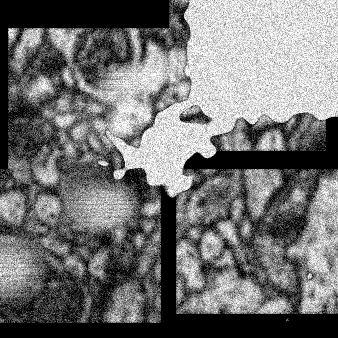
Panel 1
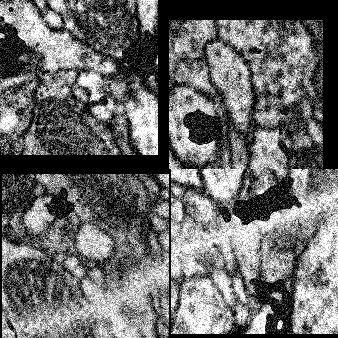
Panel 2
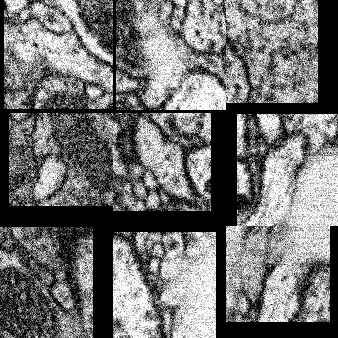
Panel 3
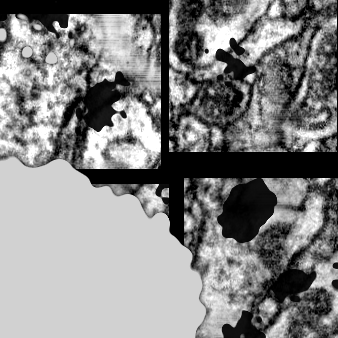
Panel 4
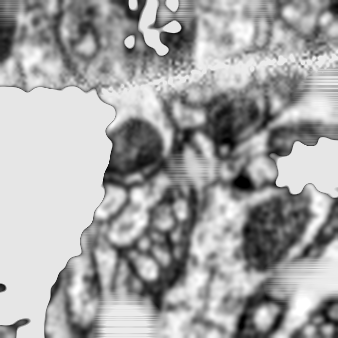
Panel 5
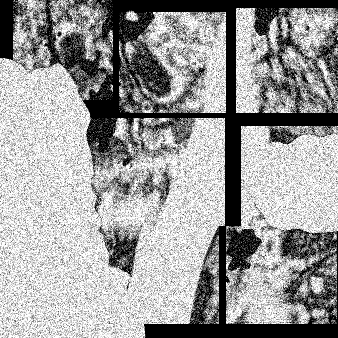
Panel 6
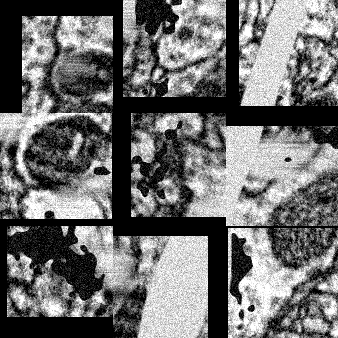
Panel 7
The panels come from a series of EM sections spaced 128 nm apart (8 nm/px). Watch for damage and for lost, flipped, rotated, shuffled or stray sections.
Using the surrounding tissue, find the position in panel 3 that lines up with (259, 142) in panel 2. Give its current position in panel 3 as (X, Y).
(277, 127)

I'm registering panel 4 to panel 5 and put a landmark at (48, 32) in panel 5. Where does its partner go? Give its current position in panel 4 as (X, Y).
(48, 43)

